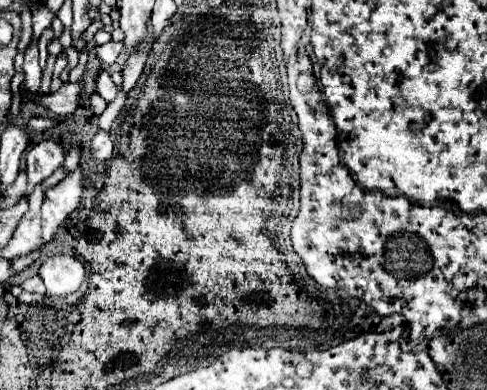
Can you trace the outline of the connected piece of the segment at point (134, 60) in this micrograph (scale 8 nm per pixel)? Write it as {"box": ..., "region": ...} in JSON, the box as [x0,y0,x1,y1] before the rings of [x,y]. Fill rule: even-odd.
{"box":[122,47,148,91],"region":[[[144,47],[130,53],[130,59],[126,61],[126,65],[124,65],[124,69],[122,69],[122,75],[124,75],[124,85],[122,85],[122,89],[124,89],[124,91],[130,91],[130,89],[134,87],[134,83],[138,81],[138,77],[142,75],[146,57],[148,57],[148,51],[146,51]]]}

